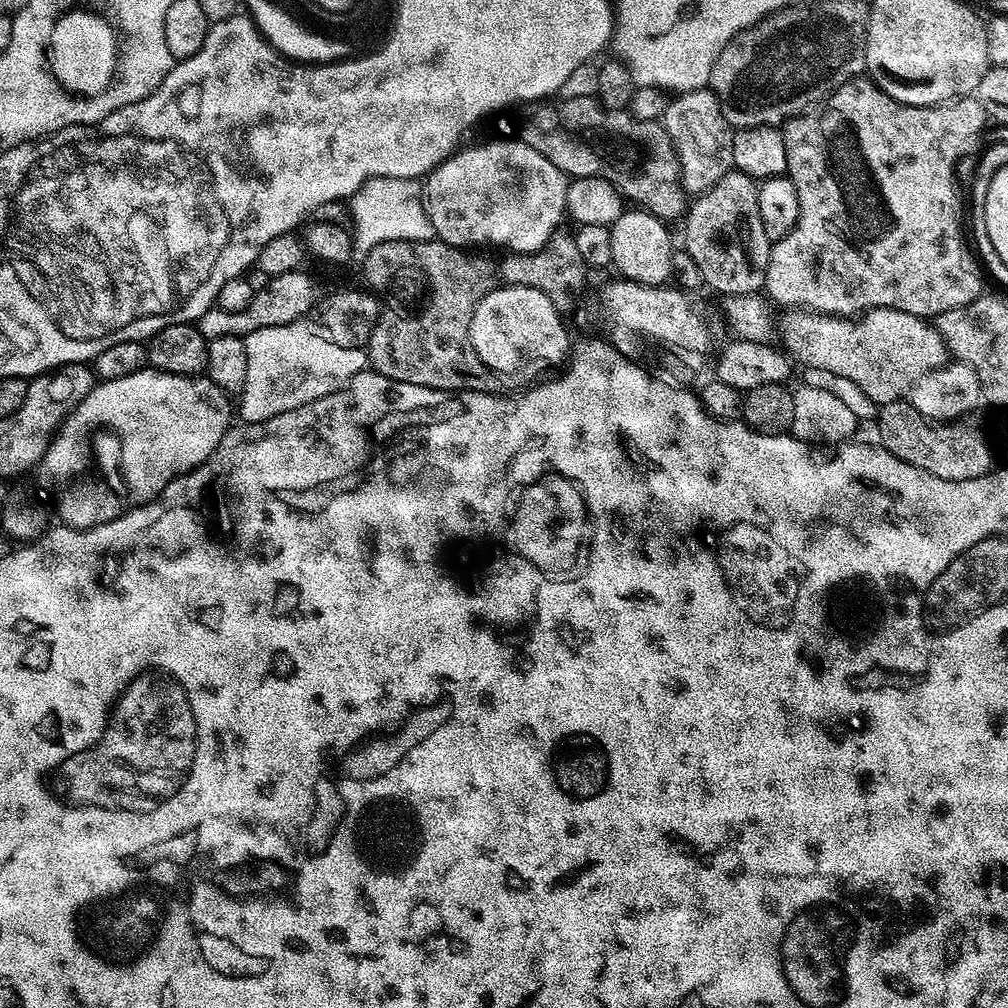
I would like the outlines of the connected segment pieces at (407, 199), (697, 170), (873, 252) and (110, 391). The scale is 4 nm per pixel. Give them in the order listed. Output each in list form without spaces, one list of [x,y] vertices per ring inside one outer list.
[[[373,176],[350,197],[350,227],[354,237],[352,250],[360,258],[378,243],[390,239],[413,242],[433,239],[430,218],[424,209],[421,181],[407,180],[404,177]]]
[[[711,87],[693,92],[679,93],[667,101],[662,117],[664,129],[670,134],[670,142],[680,163],[680,182],[685,193],[707,192],[727,172],[733,171],[732,134],[733,127],[726,122],[720,103]]]
[[[857,78],[838,86],[820,107],[791,117],[782,128],[786,142],[786,175],[794,182],[794,190],[798,190],[798,222],[794,222],[794,230],[790,230],[790,234],[771,245],[763,287],[767,299],[773,305],[785,304],[783,307],[788,310],[811,310],[823,312],[826,316],[856,318],[874,308],[893,308],[906,314],[935,318],[946,310],[958,310],[985,295],[984,280],[980,277],[981,265],[970,244],[964,241],[964,208],[956,193],[956,163],[976,143],[981,143],[990,124],[983,102],[975,98],[961,98],[947,104],[903,104],[890,98],[890,94],[883,92],[871,79]]]
[[[145,370],[130,374],[130,378],[100,380],[56,429],[42,461],[42,469],[52,483],[59,523],[70,528],[102,526],[139,504],[155,500],[171,480],[185,476],[216,455],[218,442],[234,420],[234,404],[228,400],[229,393],[204,374],[179,376]]]

